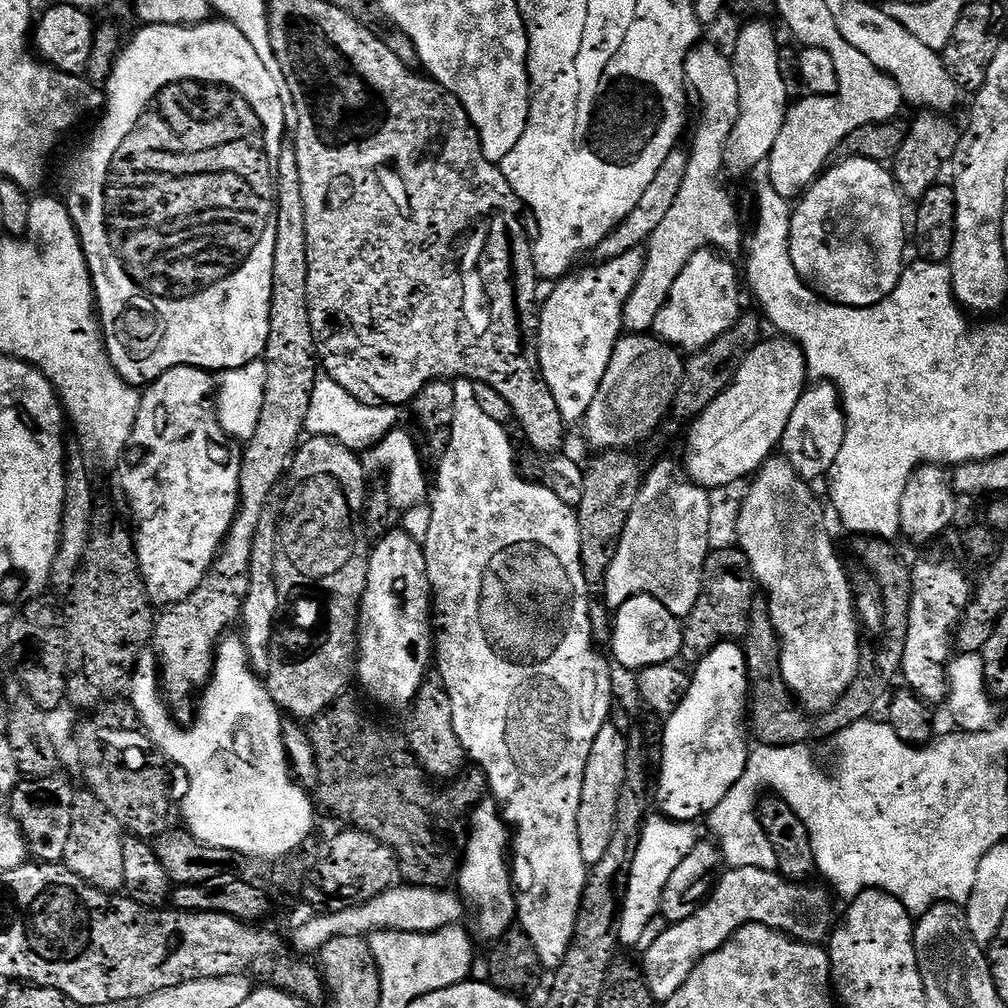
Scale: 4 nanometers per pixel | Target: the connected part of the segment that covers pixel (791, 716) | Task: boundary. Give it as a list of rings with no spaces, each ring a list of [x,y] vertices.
[[[879,536],[860,538],[855,541],[856,556],[864,563],[864,568],[873,576],[875,587],[884,602],[884,627],[888,632],[884,645],[872,656],[872,661],[861,663],[860,675],[846,690],[846,694],[830,709],[816,715],[806,714],[790,695],[788,687],[780,673],[780,645],[776,632],[772,629],[772,620],[768,616],[768,606],[763,599],[752,602],[752,614],[748,622],[748,632],[742,638],[742,647],[748,667],[748,695],[750,697],[750,732],[757,736],[760,744],[769,744],[775,748],[785,748],[791,744],[807,745],[815,736],[835,737],[836,733],[854,726],[854,722],[869,719],[880,699],[893,687],[892,679],[901,671],[903,646],[906,642],[907,616],[910,614],[911,571],[909,565],[900,561],[893,545]]]

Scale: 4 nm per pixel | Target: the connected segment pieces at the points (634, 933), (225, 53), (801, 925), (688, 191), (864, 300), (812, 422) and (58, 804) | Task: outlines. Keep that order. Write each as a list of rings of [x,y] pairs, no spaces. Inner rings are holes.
[[[652,814],[645,820],[642,842],[638,842],[638,854],[634,854],[634,866],[630,866],[628,889],[624,895],[624,909],[620,915],[621,945],[636,944],[644,935],[645,937],[649,935],[648,927],[651,926],[652,919],[660,916],[662,890],[666,890],[666,882],[670,882],[670,874],[674,874],[674,870],[682,866],[682,858],[686,858],[686,854],[690,854],[690,850],[694,850],[694,846],[701,843],[702,836],[696,827],[695,823],[686,820],[670,820],[663,814]]]
[[[209,18],[203,24],[192,25],[144,24],[140,29],[142,29],[141,32],[129,44],[127,41],[119,51],[106,89],[108,117],[101,122],[100,129],[93,134],[92,141],[89,142],[88,149],[84,152],[84,161],[80,164],[80,180],[73,182],[72,189],[69,190],[68,196],[66,195],[68,212],[76,224],[76,231],[80,234],[80,245],[84,248],[84,256],[88,260],[88,271],[92,274],[92,286],[96,293],[96,307],[104,346],[108,349],[108,357],[114,370],[127,384],[133,386],[152,384],[162,374],[175,368],[202,368],[205,372],[223,374],[235,368],[253,364],[263,357],[266,350],[266,338],[270,338],[270,294],[274,274],[276,228],[273,224],[260,224],[260,220],[254,218],[276,212],[276,196],[266,196],[264,186],[276,186],[268,182],[270,182],[270,174],[278,174],[278,166],[268,166],[266,162],[266,152],[264,152],[264,144],[268,140],[266,123],[258,138],[240,140],[236,144],[218,148],[214,152],[198,154],[198,156],[184,154],[178,148],[176,134],[136,134],[136,152],[123,142],[132,129],[134,117],[140,108],[148,104],[149,99],[157,93],[159,87],[169,84],[170,80],[182,80],[189,77],[224,80],[227,85],[233,85],[241,94],[256,84],[278,84],[277,77],[270,74],[270,69],[258,58],[254,46],[250,46],[246,34],[242,34],[242,30],[238,30],[238,26],[234,26],[226,18]],[[196,228],[200,228],[200,233],[196,236],[188,236],[188,232]],[[188,268],[196,268],[196,276],[192,276]]]
[[[728,868],[725,873],[725,876],[723,873],[715,881],[707,900],[701,904],[698,910],[694,910],[694,914],[690,914],[690,918],[677,924],[668,924],[665,932],[651,937],[652,945],[644,952],[642,967],[646,986],[657,1002],[674,998],[674,994],[678,994],[678,990],[682,990],[686,978],[690,978],[690,974],[700,965],[700,961],[705,956],[714,954],[714,950],[721,948],[739,928],[747,924],[764,924],[768,928],[785,932],[793,940],[800,940],[803,944],[819,945],[829,939],[834,928],[834,920],[832,924],[834,896],[827,887],[824,887],[825,889],[815,888],[815,883],[812,882],[787,880],[785,876],[780,875],[779,871],[767,872],[761,868]]]
[[[697,44],[689,50],[684,63],[684,83],[695,107],[696,104],[700,107],[700,117],[696,120],[696,133],[692,136],[692,148],[688,152],[682,190],[678,190],[678,198],[674,198],[674,206],[670,206],[666,219],[647,240],[644,269],[624,307],[624,327],[632,334],[652,332],[658,310],[662,310],[668,301],[678,274],[696,252],[712,249],[728,258],[736,258],[742,252],[740,216],[736,213],[731,194],[724,189],[724,151],[740,113],[738,82],[734,82],[731,59],[712,44]]]
[[[861,158],[841,159],[833,163],[799,197],[792,213],[790,258],[805,284],[833,304],[845,304],[851,308],[872,308],[882,302],[896,289],[906,267],[904,204],[906,205],[906,200],[896,186],[895,176],[883,163]]]
[[[830,382],[813,385],[798,400],[781,440],[781,453],[794,466],[797,474],[805,478],[825,477],[838,458],[845,440],[845,415],[840,394]]]
[[[63,774],[38,778],[37,780],[21,779],[20,785],[11,792],[12,808],[10,807],[10,815],[20,823],[20,828],[23,830],[28,843],[29,853],[37,861],[46,864],[59,864],[63,861],[66,854],[66,842],[70,842],[70,818],[74,814],[74,802],[77,795],[77,789],[72,789],[71,782]]]

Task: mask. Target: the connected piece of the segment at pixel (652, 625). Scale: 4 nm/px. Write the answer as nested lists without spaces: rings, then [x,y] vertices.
[[[635,596],[627,600],[622,607],[615,609],[611,632],[611,659],[616,659],[624,668],[639,670],[673,663],[680,656],[684,629],[678,617],[670,614],[670,610],[662,606],[662,602],[658,602],[653,596]]]

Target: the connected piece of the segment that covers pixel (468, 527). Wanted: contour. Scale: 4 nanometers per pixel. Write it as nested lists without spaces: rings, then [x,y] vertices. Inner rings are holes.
[[[457,380],[455,385],[452,436],[448,439],[448,447],[439,457],[440,469],[436,476],[434,472],[434,491],[430,496],[430,534],[426,534],[426,542],[422,545],[428,585],[432,587],[434,668],[442,674],[450,694],[450,706],[454,706],[454,734],[458,734],[458,742],[462,742],[467,759],[471,763],[473,760],[485,772],[483,775],[487,787],[497,805],[502,806],[505,824],[514,829],[510,840],[510,867],[512,884],[516,889],[518,926],[528,935],[530,942],[534,942],[541,965],[545,969],[555,970],[564,963],[572,945],[582,894],[590,871],[590,865],[582,858],[582,849],[578,846],[578,806],[582,802],[582,778],[586,774],[586,762],[590,758],[590,749],[594,747],[594,738],[598,738],[598,730],[602,730],[602,726],[609,723],[613,715],[612,672],[608,669],[609,661],[604,661],[592,645],[594,622],[588,613],[590,589],[582,574],[580,523],[574,508],[562,502],[542,483],[529,482],[521,477],[516,470],[514,443],[508,437],[509,429],[494,422],[494,418],[486,418],[485,412],[478,407],[478,398],[474,398],[473,381]]]

